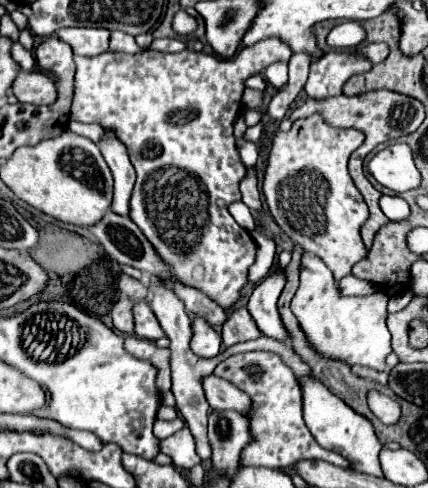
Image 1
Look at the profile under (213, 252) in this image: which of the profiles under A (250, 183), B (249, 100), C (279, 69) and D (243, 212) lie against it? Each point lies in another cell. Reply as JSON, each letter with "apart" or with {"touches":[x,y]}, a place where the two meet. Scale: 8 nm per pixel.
{"A":{"touches":[239,184]},"B":{"touches":[240,99]},"C":{"touches":[273,63]},"D":{"touches":[235,219]}}

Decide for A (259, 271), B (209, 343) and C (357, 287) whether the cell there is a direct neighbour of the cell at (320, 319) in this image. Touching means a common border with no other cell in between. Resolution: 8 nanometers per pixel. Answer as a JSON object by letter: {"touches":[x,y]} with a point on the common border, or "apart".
{"A":"apart","B":"apart","C":{"touches":[352,295]}}

